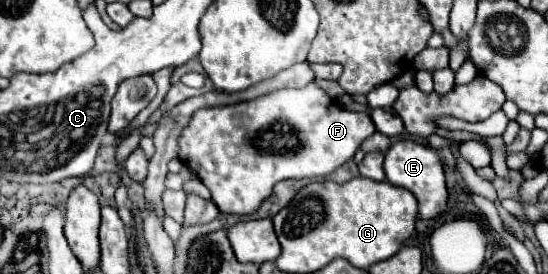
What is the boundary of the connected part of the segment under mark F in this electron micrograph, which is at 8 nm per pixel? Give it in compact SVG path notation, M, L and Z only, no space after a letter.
M310 82L306 88L276 90L250 102L198 110L180 136L178 158L184 160L196 176L200 176L220 212L250 216L262 206L266 198L270 198L276 182L288 178L320 178L332 174L344 162L354 158L358 146L372 132L374 124L366 112L350 112L342 108L324 90Z

